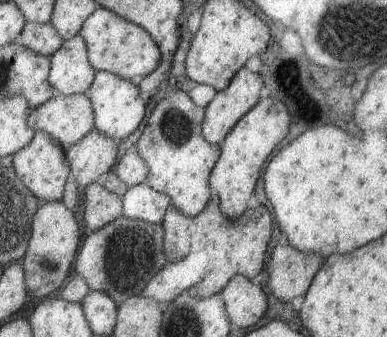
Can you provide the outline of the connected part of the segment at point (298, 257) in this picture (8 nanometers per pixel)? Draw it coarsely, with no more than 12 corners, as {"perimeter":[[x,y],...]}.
{"perimeter":[[290,244],[270,253],[267,284],[282,302],[302,297],[323,258]]}

